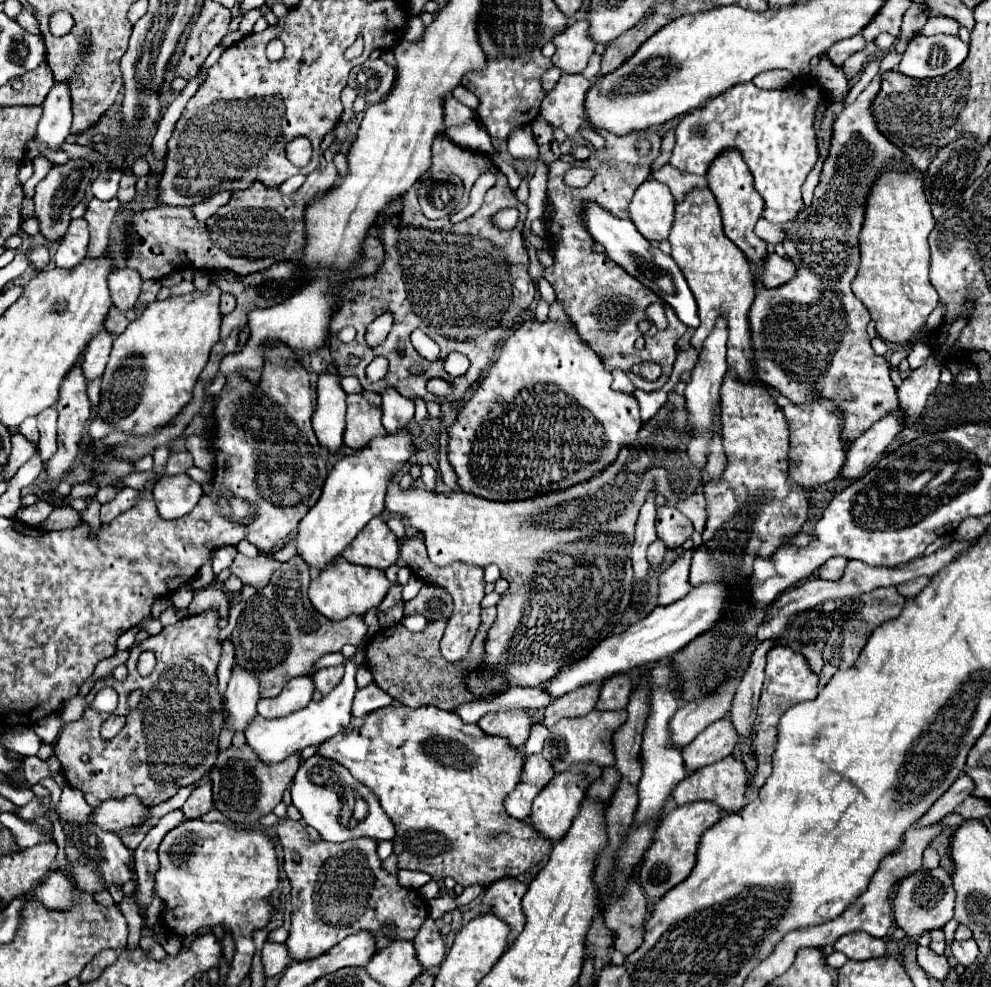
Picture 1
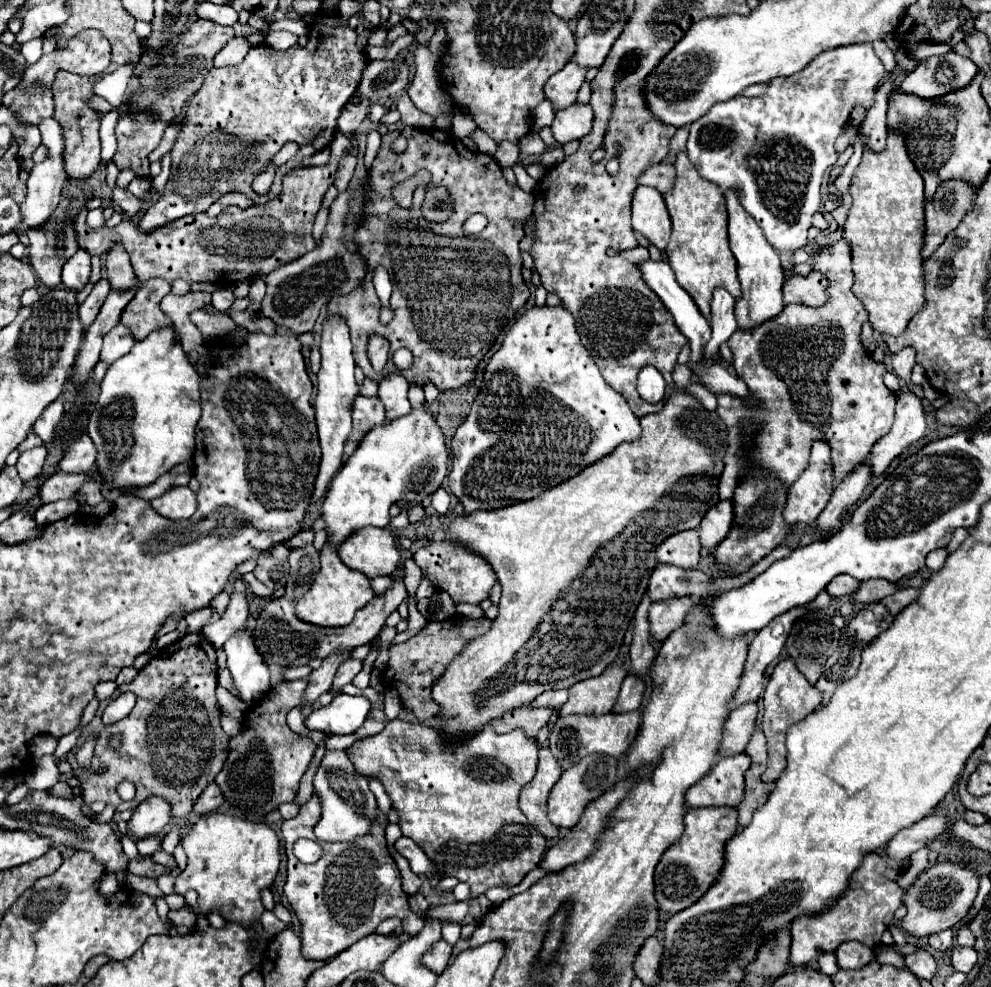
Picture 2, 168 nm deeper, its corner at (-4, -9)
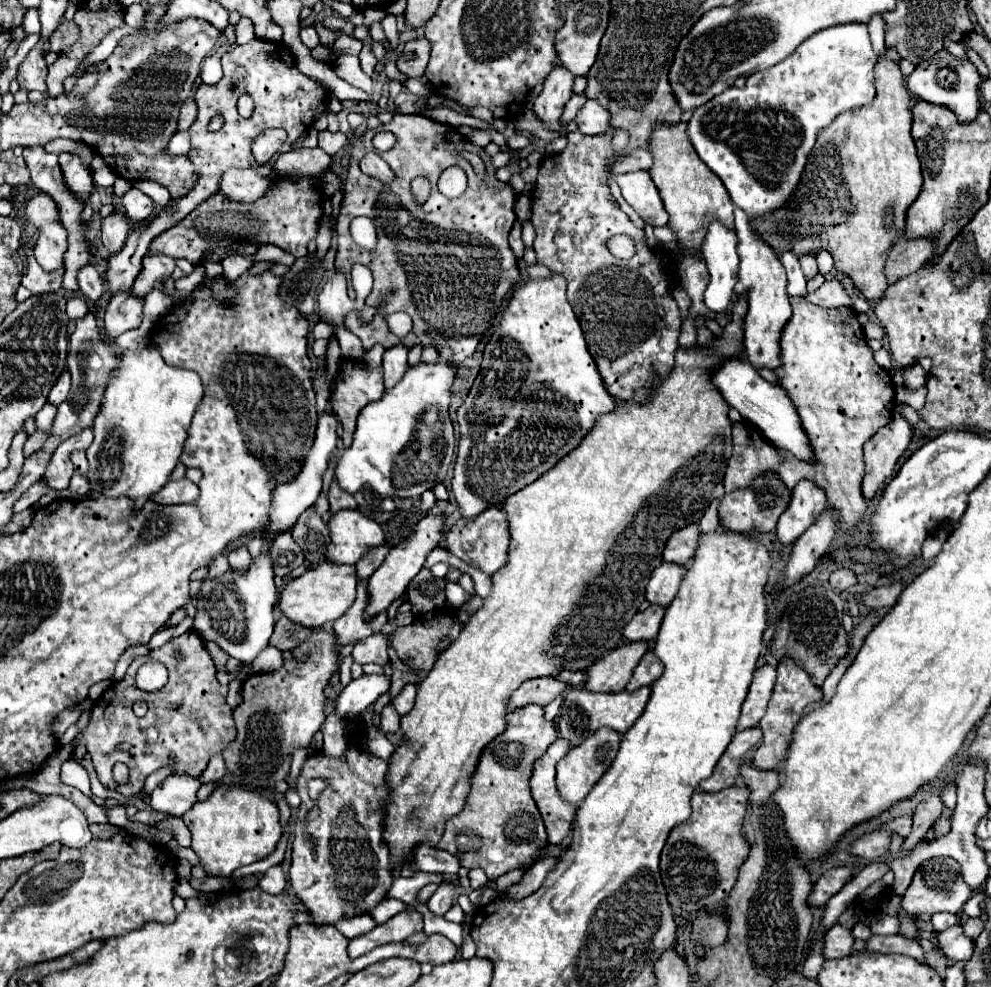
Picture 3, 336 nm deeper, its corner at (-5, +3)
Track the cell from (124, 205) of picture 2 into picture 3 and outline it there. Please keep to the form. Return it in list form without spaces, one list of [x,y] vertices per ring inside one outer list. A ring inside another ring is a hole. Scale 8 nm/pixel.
[[[131,188],[131,190],[121,198],[121,204],[123,204],[127,216],[129,216],[135,224],[149,222],[149,220],[155,216],[153,200],[151,200],[147,194],[143,194],[141,190],[137,190],[137,188]]]

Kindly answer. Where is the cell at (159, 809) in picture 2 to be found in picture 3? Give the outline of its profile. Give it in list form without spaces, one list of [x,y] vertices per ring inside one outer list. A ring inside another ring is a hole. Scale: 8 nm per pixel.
[[[171,774],[153,790],[151,808],[157,812],[167,812],[171,816],[183,816],[195,804],[199,786],[199,776]]]

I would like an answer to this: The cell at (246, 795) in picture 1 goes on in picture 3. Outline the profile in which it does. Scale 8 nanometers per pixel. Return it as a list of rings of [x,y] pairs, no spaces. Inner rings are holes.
[[[325,624],[293,648],[293,658],[285,660],[279,670],[269,674],[249,674],[243,680],[243,702],[233,710],[237,736],[223,752],[229,772],[235,774],[243,786],[267,794],[279,780],[289,776],[293,752],[309,746],[313,734],[325,722],[323,690],[339,670],[339,650],[341,646],[337,644],[333,626]],[[305,654],[309,654],[307,662],[295,660]]]

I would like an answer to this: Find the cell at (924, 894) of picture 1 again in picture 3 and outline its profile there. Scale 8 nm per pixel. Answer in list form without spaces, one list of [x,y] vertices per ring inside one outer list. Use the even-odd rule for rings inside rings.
[[[933,858],[933,860],[927,860],[925,864],[921,864],[921,868],[915,872],[911,886],[903,894],[901,906],[909,916],[917,916],[917,914],[933,916],[937,912],[959,914],[971,894],[973,892],[969,890],[967,884],[963,884],[961,868],[953,858]]]

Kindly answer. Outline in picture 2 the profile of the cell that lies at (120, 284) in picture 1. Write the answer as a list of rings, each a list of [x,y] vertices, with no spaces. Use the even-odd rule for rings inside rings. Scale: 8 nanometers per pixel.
[[[114,246],[108,250],[106,258],[106,278],[112,286],[112,290],[132,290],[136,288],[136,274],[130,266],[130,258],[122,246]]]

